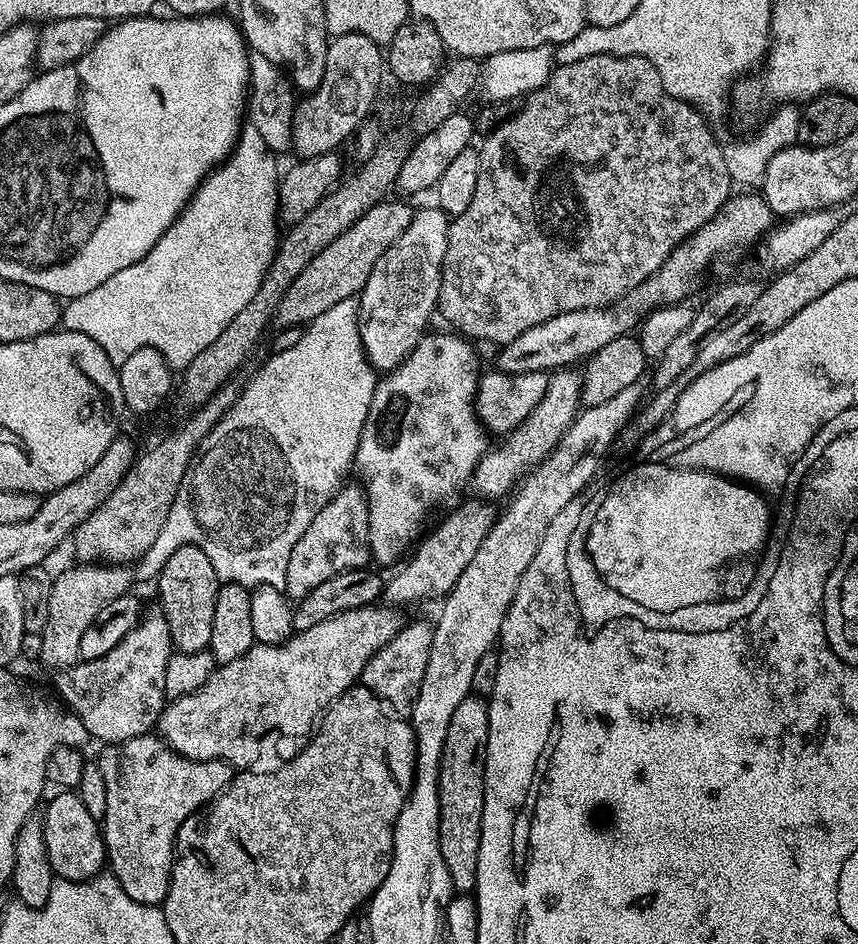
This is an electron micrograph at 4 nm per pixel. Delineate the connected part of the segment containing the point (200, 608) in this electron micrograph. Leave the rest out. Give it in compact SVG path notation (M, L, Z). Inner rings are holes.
M178 546L174 554L162 566L158 577L160 583L159 611L170 626L170 638L175 651L182 654L196 654L208 651L210 633L214 627L214 602L218 602L221 580L214 574L210 558L198 546Z

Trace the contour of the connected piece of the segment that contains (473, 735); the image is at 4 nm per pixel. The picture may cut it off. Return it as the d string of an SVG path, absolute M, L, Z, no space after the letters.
M469 694L465 700L458 702L458 710L454 710L454 715L450 717L450 726L446 726L446 746L440 759L440 849L453 889L460 894L471 893L478 878L478 850L482 838L484 809L484 767L489 734L488 700Z

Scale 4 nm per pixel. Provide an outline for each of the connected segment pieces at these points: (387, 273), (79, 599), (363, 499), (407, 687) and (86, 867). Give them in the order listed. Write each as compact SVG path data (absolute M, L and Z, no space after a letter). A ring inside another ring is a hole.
M438 206L424 208L415 213L412 224L382 254L378 266L370 274L364 291L360 293L360 337L368 362L377 373L387 374L397 368L406 357L418 346L418 342L429 331L428 319L437 311L442 286L442 265L446 258L446 242L448 241L448 225L450 217Z
M80 562L77 568L68 568L65 572L56 572L50 590L50 618L40 633L42 654L39 663L48 668L63 670L73 668L80 663L80 643L82 634L86 634L90 622L114 598L129 595L131 584L134 584L134 572L123 564L106 564L103 562Z
M359 483L350 484L341 487L332 501L322 506L318 514L314 514L314 522L306 526L306 534L302 534L294 550L290 550L290 566L286 570L286 586L283 591L293 601L306 598L314 586L334 578L334 574L362 568L369 563L368 497L364 495Z
M416 620L405 623L398 634L394 634L394 638L390 638L390 642L386 642L386 646L382 646L382 650L378 650L378 654L374 654L374 658L370 658L370 662L366 662L366 666L362 670L359 683L370 689L379 700L383 700L385 704L393 709L400 710L400 707L411 706L418 698L418 690L422 690L422 678L426 675L426 662L430 662L430 646L434 642L434 624L429 620Z
M60 790L42 812L46 834L46 854L50 854L53 873L62 880L89 880L101 875L106 864L104 834L99 819L92 817L84 800L72 790ZM101 867L101 868L100 868Z

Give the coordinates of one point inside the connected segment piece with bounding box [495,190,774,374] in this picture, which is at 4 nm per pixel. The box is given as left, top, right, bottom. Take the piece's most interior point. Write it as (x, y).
(561, 341)

